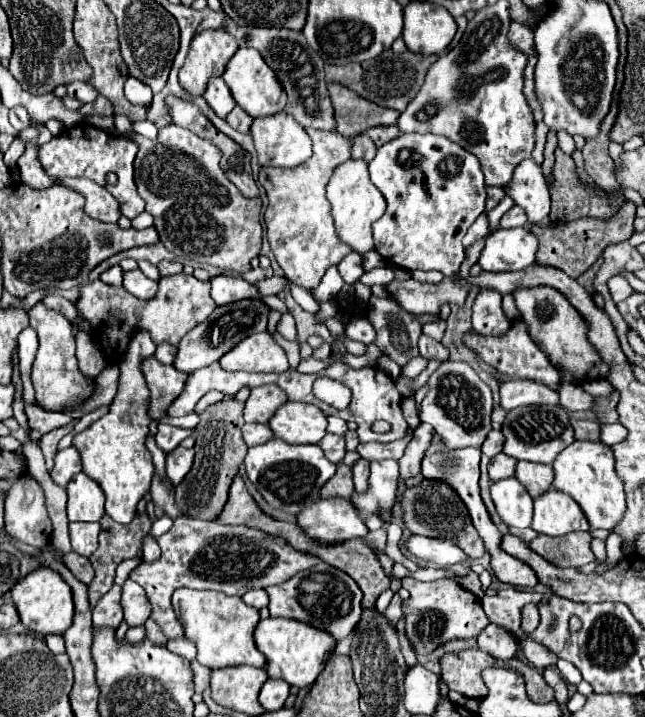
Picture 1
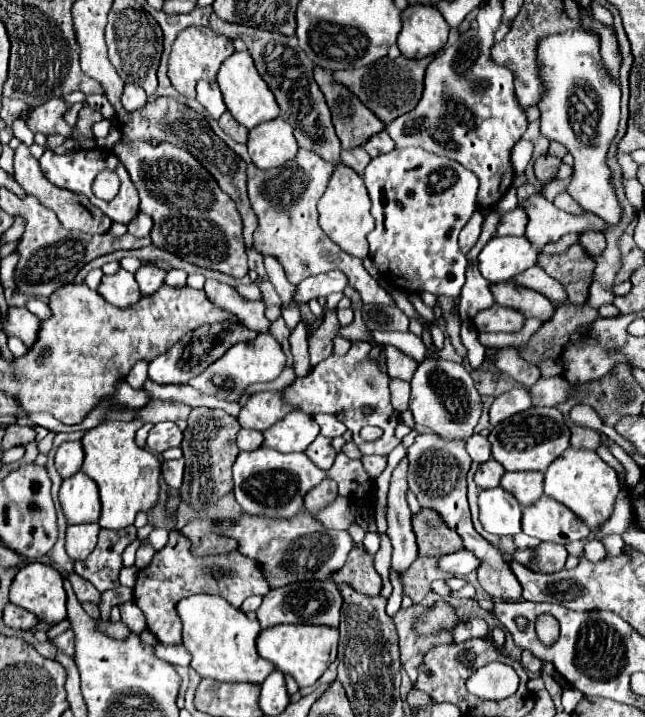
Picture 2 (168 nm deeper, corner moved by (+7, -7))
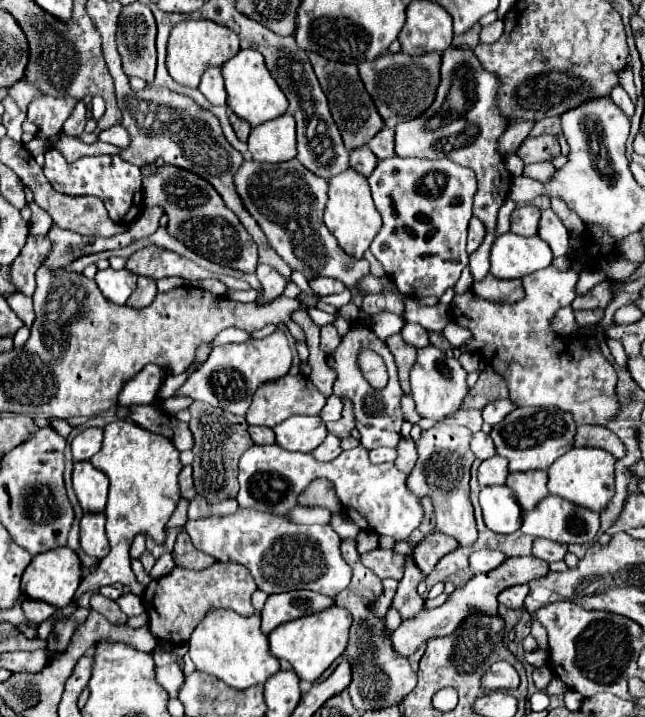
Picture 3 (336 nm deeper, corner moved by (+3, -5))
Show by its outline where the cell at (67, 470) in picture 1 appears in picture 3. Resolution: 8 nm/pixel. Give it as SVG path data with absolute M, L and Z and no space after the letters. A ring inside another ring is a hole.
M85 429L71 441L71 455L73 461L87 461L101 449L103 431L101 429Z

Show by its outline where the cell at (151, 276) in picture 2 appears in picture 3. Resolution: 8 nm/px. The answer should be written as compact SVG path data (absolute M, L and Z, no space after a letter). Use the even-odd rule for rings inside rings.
M145 275L143 277L139 277L139 281L137 281L137 289L133 291L133 295L129 297L129 301L127 301L127 305L131 305L131 307L147 307L153 299L155 299L155 295L157 295L157 285L155 285L157 281L155 279L147 279Z

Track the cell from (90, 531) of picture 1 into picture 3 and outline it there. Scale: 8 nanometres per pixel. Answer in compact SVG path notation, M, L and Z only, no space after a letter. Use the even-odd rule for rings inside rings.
M87 513L79 523L79 545L91 557L105 557L109 551L109 543L105 537L105 515L103 513Z

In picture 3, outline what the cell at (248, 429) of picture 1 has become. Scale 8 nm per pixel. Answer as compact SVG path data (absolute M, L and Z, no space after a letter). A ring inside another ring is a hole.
M249 427L249 435L255 445L271 445L275 443L275 435L269 427Z

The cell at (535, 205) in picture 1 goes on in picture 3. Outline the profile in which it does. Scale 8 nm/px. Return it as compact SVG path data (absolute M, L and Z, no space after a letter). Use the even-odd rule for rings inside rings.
M545 209L541 213L541 221L539 221L539 231L537 235L547 241L547 245L551 247L553 255L565 255L567 253L567 227L563 225L563 221L553 213L553 209Z

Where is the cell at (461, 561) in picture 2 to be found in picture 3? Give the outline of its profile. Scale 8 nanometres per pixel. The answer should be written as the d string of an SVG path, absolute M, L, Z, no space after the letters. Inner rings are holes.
M473 551L469 555L469 567L473 573L485 573L491 571L495 567L499 567L499 563L503 563L505 555L501 551Z

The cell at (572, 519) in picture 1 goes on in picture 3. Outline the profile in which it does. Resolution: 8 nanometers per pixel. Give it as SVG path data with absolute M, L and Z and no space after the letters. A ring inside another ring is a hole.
M547 495L541 499L535 509L523 513L523 525L521 531L531 535L531 537L545 537L563 545L571 543L593 543L597 531L599 531L599 515L595 511L589 511L585 507L579 507L575 503L569 503L561 497Z

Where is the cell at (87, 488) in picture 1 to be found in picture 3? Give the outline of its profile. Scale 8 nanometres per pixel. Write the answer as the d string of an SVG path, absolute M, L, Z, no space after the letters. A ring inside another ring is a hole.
M79 461L73 467L73 489L83 513L103 513L107 503L107 477L89 461Z

